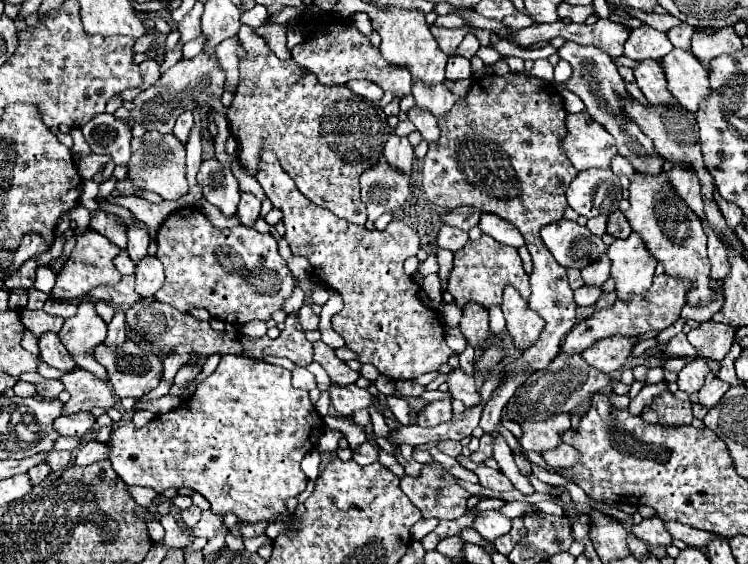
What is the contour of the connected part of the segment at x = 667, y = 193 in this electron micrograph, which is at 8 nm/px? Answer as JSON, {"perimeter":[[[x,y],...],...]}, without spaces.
{"perimeter":[[[635,173],[629,185],[631,207],[623,213],[631,229],[643,239],[647,251],[657,263],[665,267],[665,273],[677,279],[691,279],[693,287],[687,293],[687,305],[703,307],[717,299],[717,291],[711,289],[711,261],[707,257],[707,235],[701,229],[699,217],[677,197],[671,189],[667,177],[661,173],[657,177],[647,177]]]}

